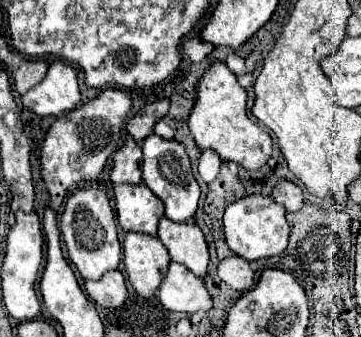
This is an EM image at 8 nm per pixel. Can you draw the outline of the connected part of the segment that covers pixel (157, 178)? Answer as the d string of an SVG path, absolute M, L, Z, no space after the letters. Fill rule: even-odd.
M151 133L143 141L141 149L143 149L143 181L165 203L165 217L169 217L175 223L191 221L197 211L197 205L199 205L201 189L193 177L185 147L181 143L177 143L175 139L165 141L165 139L157 137L155 133Z

